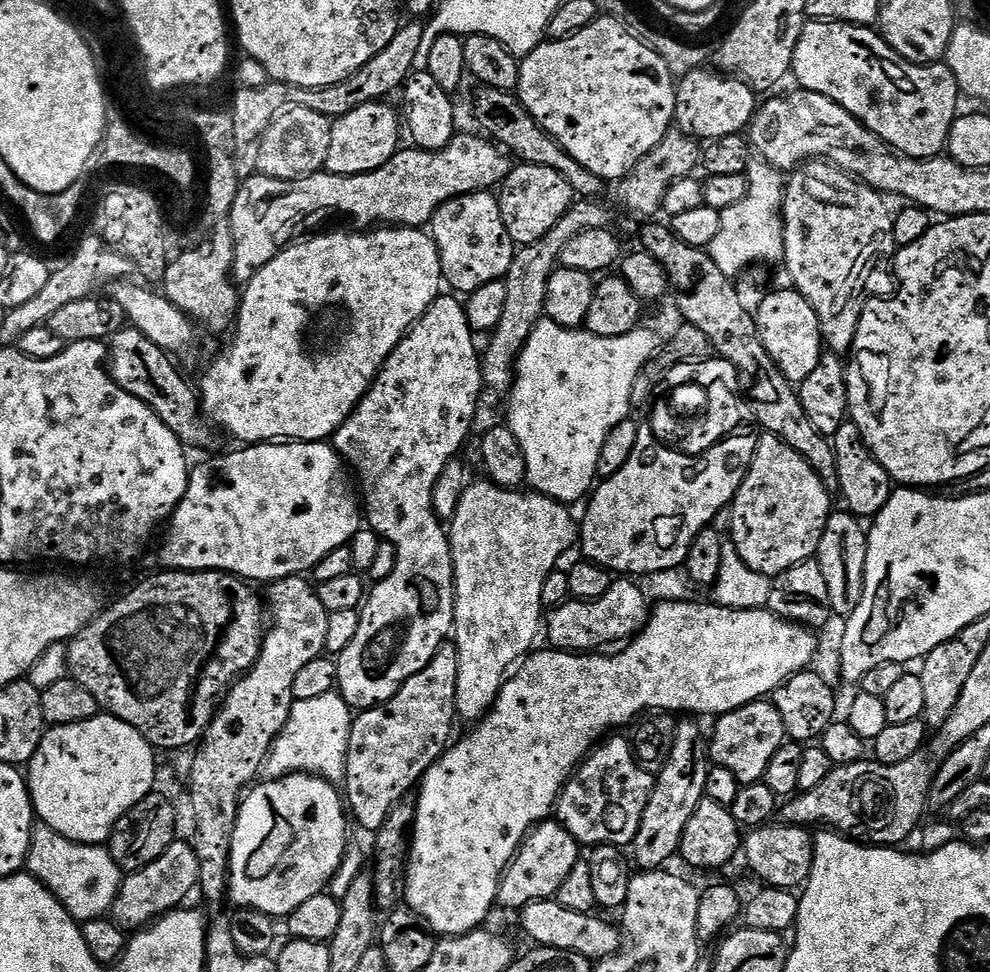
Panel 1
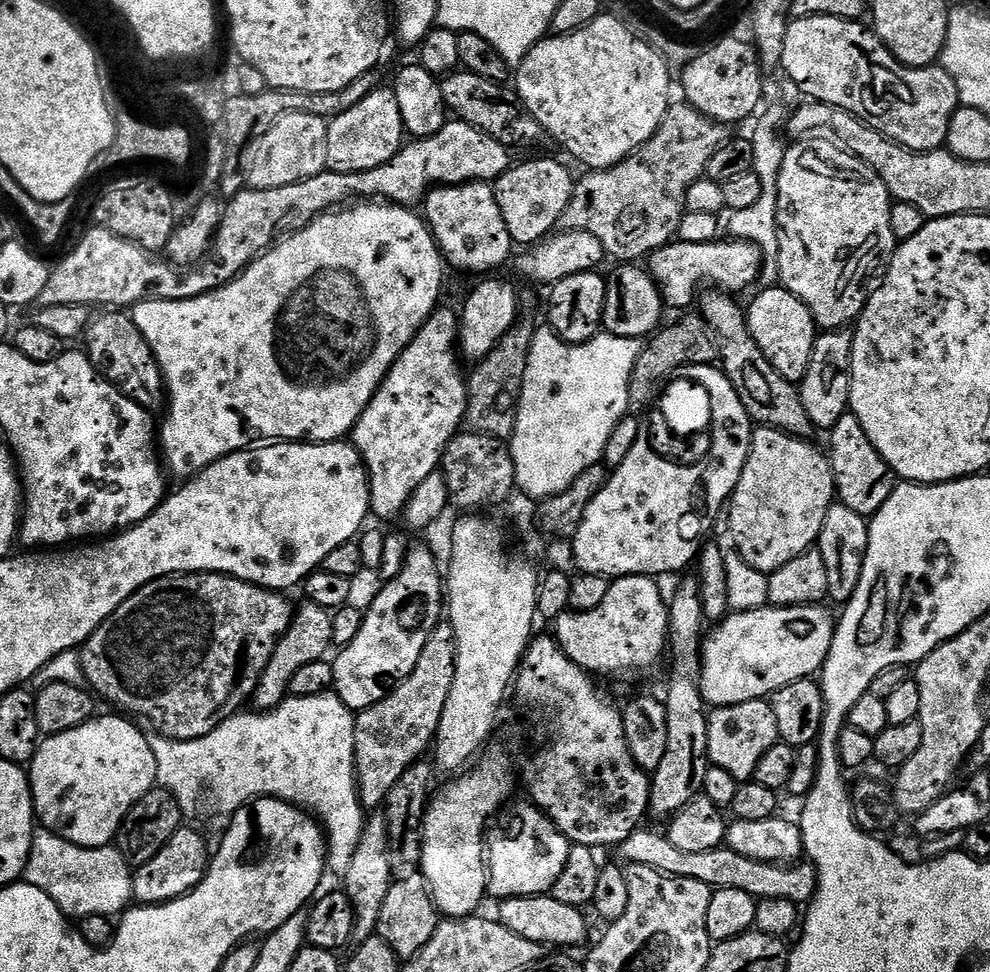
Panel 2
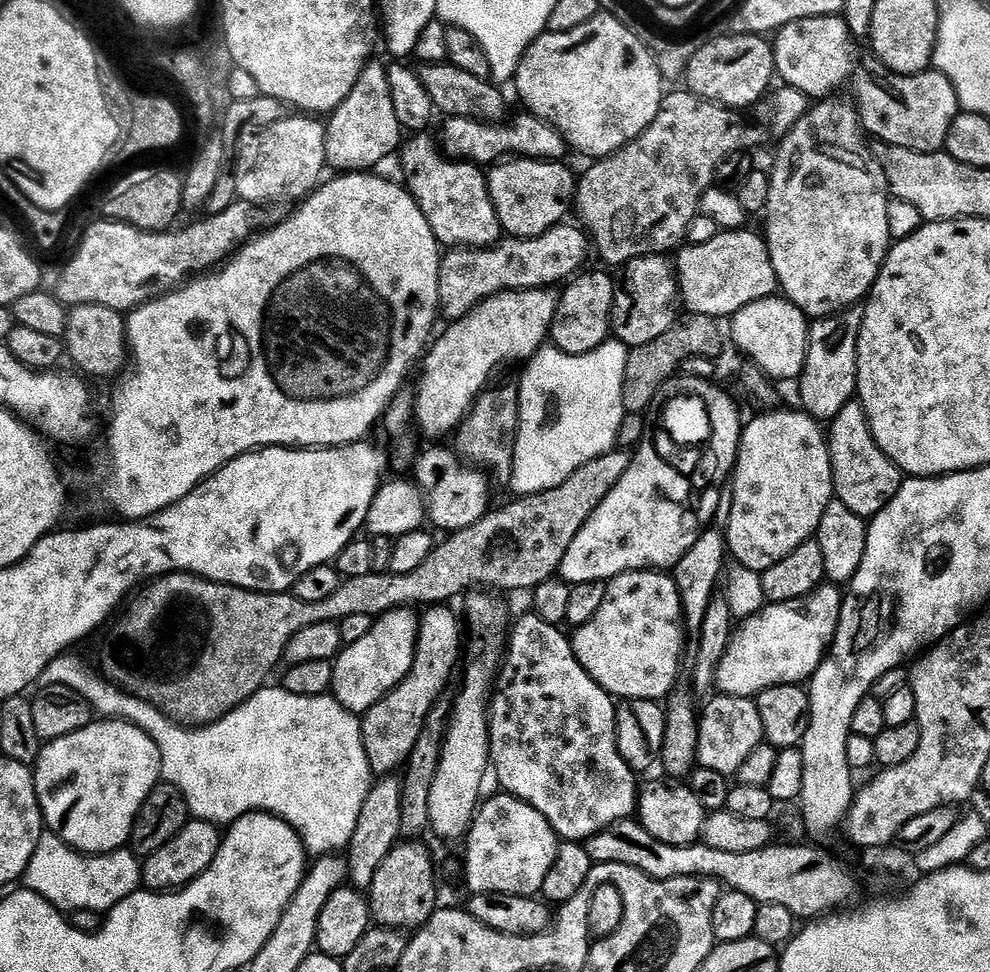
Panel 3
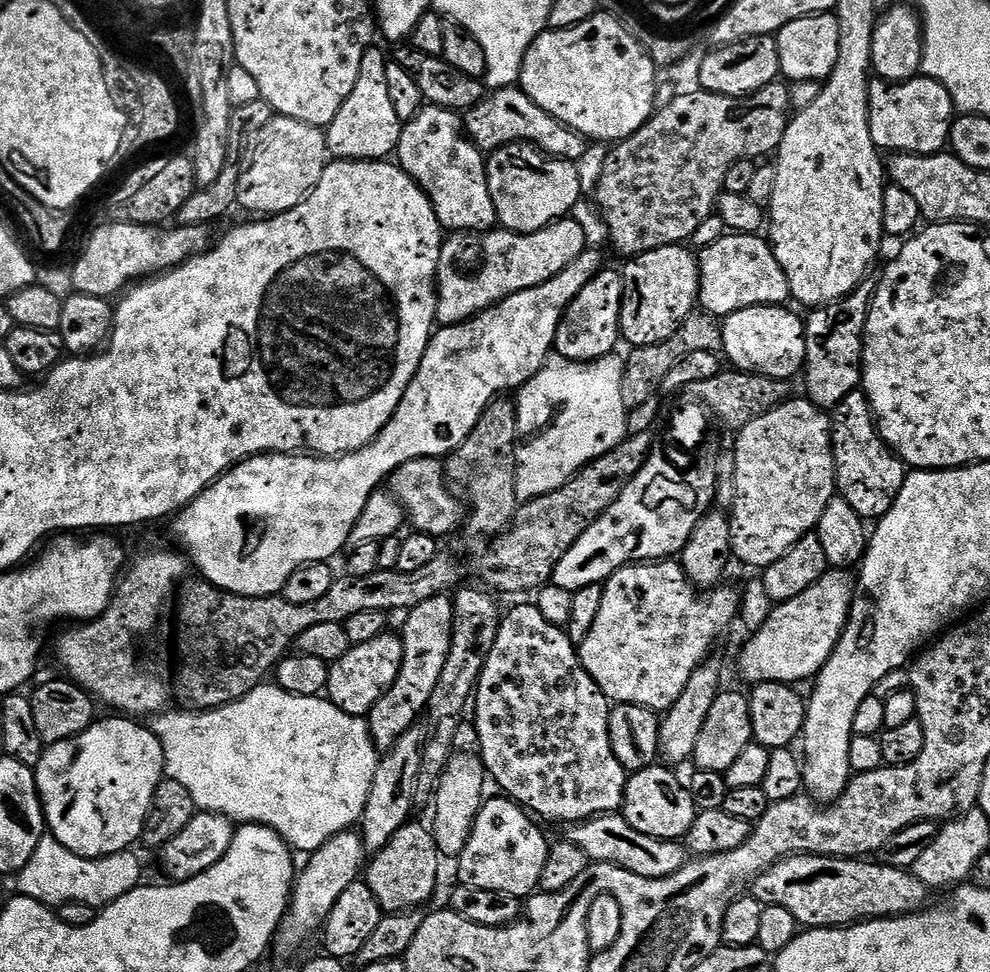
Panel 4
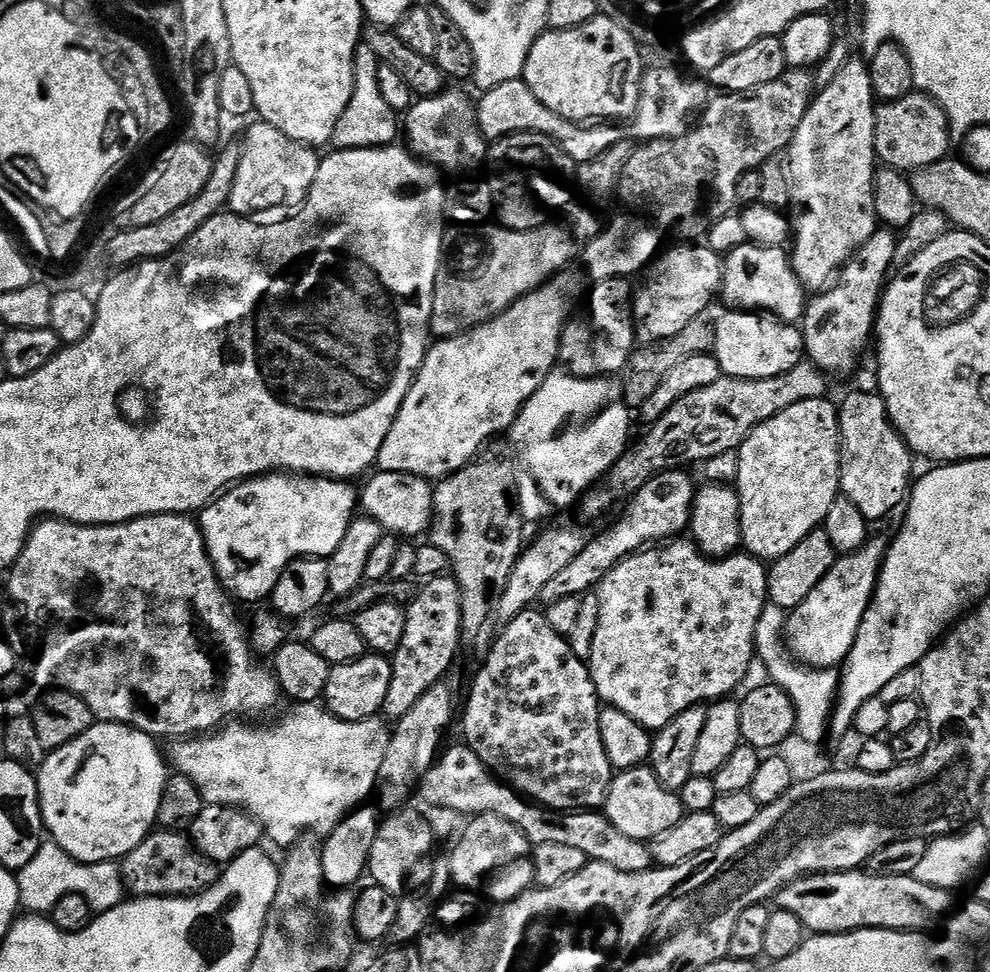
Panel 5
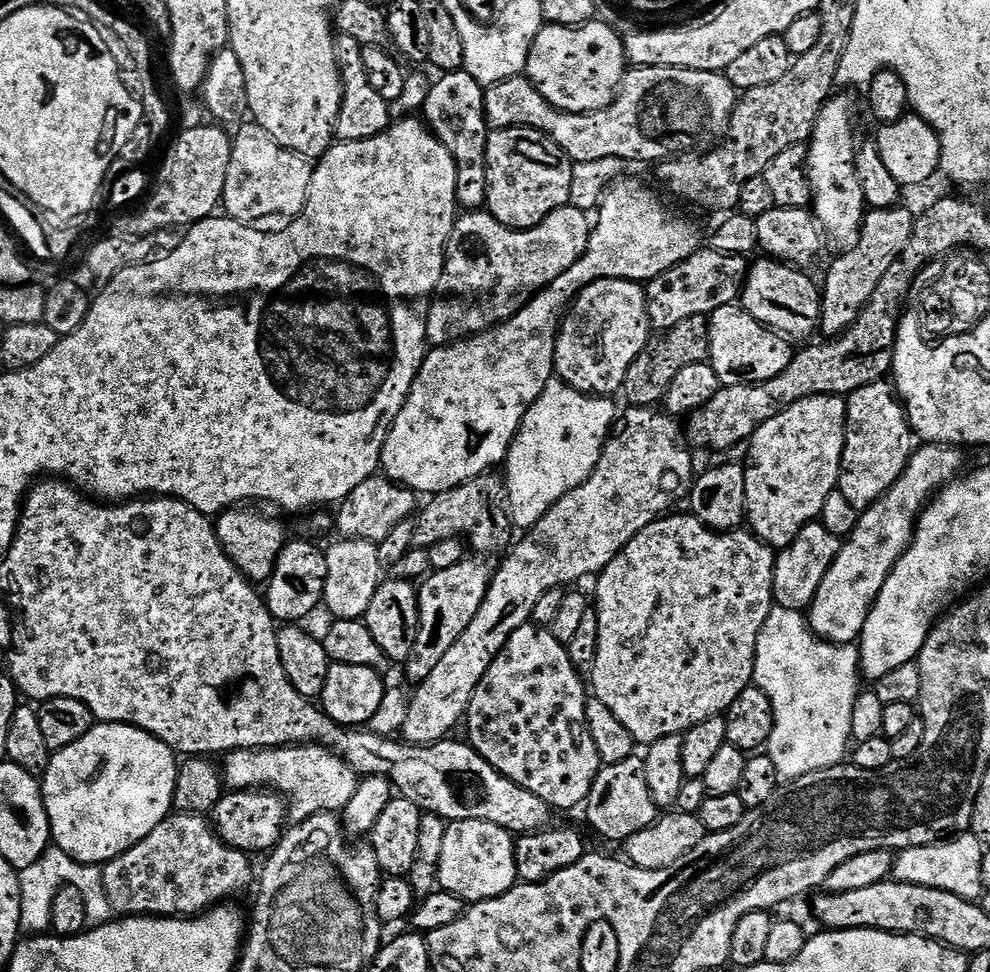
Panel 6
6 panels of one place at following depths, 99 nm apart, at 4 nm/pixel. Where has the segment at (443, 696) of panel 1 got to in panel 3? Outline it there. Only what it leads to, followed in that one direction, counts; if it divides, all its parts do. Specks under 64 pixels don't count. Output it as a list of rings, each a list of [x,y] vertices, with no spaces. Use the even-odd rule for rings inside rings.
[[[438,604],[428,606],[423,609],[420,616],[420,633],[416,639],[416,653],[412,669],[406,674],[406,678],[401,684],[383,696],[371,710],[363,713],[360,720],[360,737],[366,750],[366,758],[372,767],[373,777],[388,778],[399,773],[405,767],[414,750],[414,742],[418,742],[418,734],[426,726],[426,718],[430,710],[445,695],[444,687],[452,680],[452,671],[456,668],[456,663],[460,660],[460,620],[456,617],[456,612],[448,604]]]

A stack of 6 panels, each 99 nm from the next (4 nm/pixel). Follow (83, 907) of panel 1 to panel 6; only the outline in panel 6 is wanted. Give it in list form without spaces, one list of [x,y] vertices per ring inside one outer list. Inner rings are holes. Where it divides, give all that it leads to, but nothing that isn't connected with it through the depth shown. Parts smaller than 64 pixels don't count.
[[[49,847],[38,862],[19,871],[19,924],[25,935],[45,933],[50,926],[50,906],[54,895],[66,885],[74,886],[74,890],[82,894],[82,902],[86,902],[86,918],[89,925],[106,924],[113,919],[114,913],[104,893],[104,873],[97,865],[80,864],[66,855],[61,848]]]

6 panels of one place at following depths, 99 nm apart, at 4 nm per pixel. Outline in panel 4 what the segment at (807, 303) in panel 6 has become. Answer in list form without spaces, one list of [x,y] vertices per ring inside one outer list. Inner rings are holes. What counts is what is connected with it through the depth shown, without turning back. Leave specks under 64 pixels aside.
[[[729,234],[718,238],[714,246],[699,249],[700,299],[699,307],[707,315],[723,318],[738,310],[746,310],[763,304],[784,306],[789,303],[790,293],[786,274],[774,258],[772,245],[763,235],[741,236]]]

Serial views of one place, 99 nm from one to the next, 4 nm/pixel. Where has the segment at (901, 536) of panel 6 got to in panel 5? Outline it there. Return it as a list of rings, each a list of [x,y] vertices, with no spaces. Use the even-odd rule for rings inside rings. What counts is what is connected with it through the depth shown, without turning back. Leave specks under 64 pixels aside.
[[[873,535],[865,540],[862,547],[853,552],[845,552],[830,566],[826,578],[810,590],[806,602],[802,602],[796,608],[787,613],[784,621],[784,643],[789,652],[810,668],[831,668],[843,665],[847,659],[849,650],[852,649],[854,638],[858,632],[858,626],[864,617],[876,588],[876,579],[880,576],[880,567],[884,564],[884,556],[888,553],[889,541]]]

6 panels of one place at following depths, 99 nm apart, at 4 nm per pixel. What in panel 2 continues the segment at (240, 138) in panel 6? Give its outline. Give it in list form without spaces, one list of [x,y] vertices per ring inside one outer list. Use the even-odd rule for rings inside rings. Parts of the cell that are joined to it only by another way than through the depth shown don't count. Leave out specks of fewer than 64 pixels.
[[[286,114],[270,126],[261,136],[250,141],[240,154],[240,175],[243,183],[250,188],[277,188],[290,186],[294,182],[302,182],[306,178],[314,178],[328,167],[326,162],[326,138],[328,137],[328,121],[314,118],[314,114]]]

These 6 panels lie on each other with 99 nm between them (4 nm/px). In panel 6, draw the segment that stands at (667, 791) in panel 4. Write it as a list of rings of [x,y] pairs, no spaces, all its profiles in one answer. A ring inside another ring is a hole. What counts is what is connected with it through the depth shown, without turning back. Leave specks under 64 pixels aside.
[[[634,754],[626,758],[626,762],[603,765],[600,773],[594,778],[594,786],[590,786],[587,808],[589,826],[608,840],[617,840],[617,842],[629,840],[634,834],[638,834],[638,830],[646,830],[646,826],[655,824],[658,819],[658,809],[650,794],[650,786],[646,786],[643,759]]]

